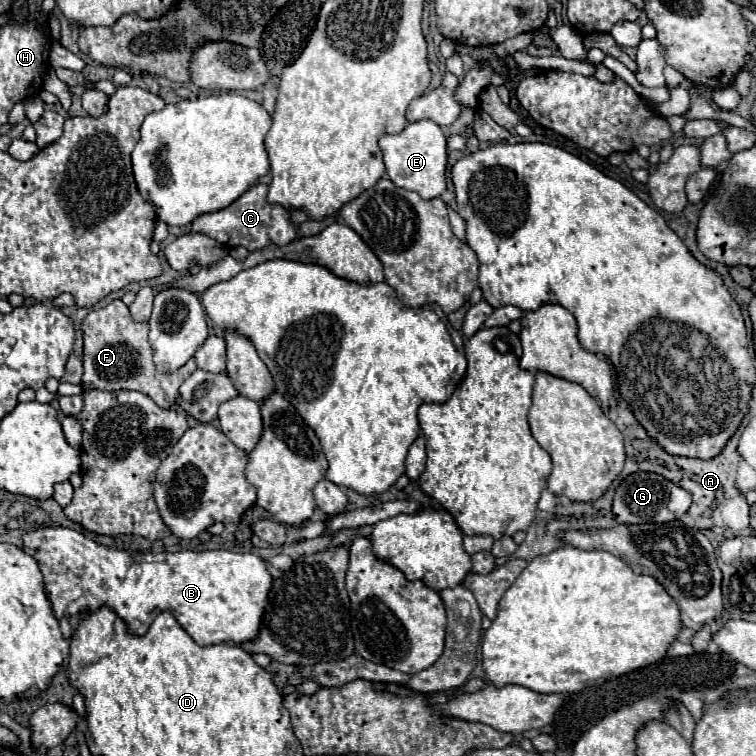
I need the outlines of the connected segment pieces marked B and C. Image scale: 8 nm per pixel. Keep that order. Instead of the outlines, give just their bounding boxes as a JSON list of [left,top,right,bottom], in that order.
[[23,525,271,645],[191,183,297,251]]

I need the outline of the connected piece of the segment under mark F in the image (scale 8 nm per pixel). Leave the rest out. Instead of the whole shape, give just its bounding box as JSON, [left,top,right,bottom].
[81,299,197,409]

